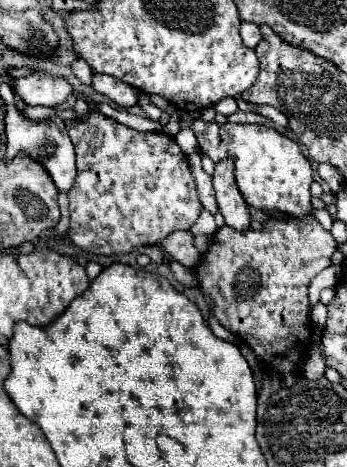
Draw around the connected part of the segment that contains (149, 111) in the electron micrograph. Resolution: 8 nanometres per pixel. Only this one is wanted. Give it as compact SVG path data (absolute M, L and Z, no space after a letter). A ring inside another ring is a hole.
M141 96L141 98L137 100L137 104L145 110L145 114L147 114L151 120L159 120L159 118L161 118L161 114L163 114L163 110L161 110L161 108L157 108L157 106L153 106L145 96Z

